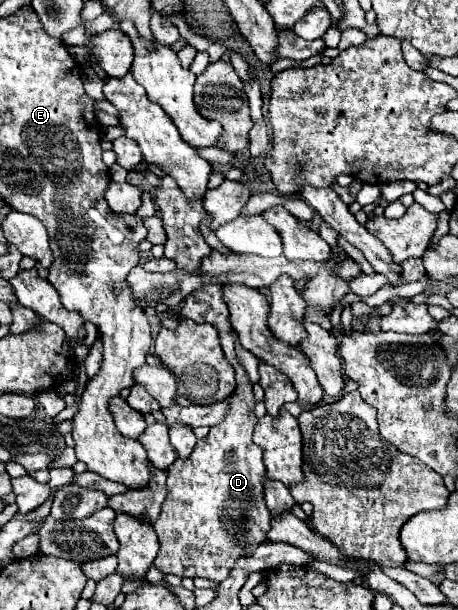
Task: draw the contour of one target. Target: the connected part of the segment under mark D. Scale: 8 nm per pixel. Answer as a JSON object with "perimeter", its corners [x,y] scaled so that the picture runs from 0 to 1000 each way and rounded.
{"perimeter":[[[443,466],[443,472],[417,479],[417,485],[404,489],[391,515],[426,528],[465,531],[465,538],[478,544],[491,587],[513,603],[517,639],[500,659],[504,666],[487,692],[461,698],[452,718],[430,721],[413,754],[391,751],[369,767],[369,807],[360,813],[347,852],[334,859],[352,889],[338,928],[356,941],[386,941],[404,948],[439,944],[483,954],[500,944],[517,915],[552,908],[552,902],[583,885],[592,852],[583,830],[574,826],[574,738],[552,725],[552,705],[561,695],[552,675],[557,652],[539,610],[517,593],[517,551],[509,548],[500,528],[496,498],[487,495],[487,466]]]}

